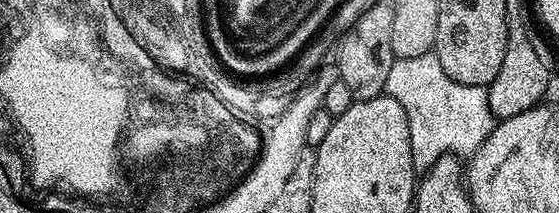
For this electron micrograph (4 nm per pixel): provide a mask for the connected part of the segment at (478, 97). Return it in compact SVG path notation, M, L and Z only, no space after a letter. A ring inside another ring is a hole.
M433 52L420 54L420 58L395 59L392 70L388 70L388 82L386 83L385 95L396 98L396 102L400 102L400 106L404 106L404 114L408 114L408 134L410 135L410 141L412 142L412 162L414 163L415 169L418 170L431 168L441 156L449 156L451 154L459 158L469 158L473 156L475 150L484 143L486 136L491 132L496 123L496 118L488 106L486 88L481 88L480 86L464 86L460 82L448 78L448 74L444 74L444 66L440 66L440 58L436 58Z

